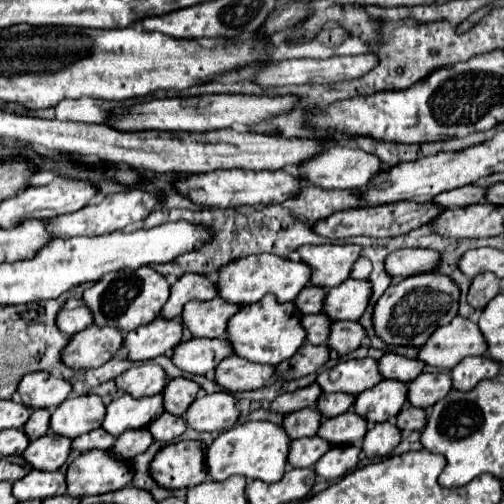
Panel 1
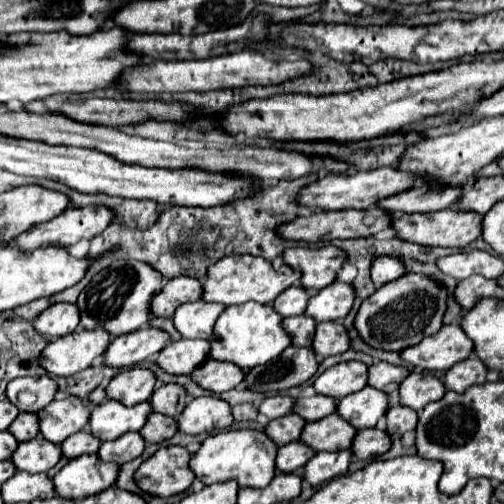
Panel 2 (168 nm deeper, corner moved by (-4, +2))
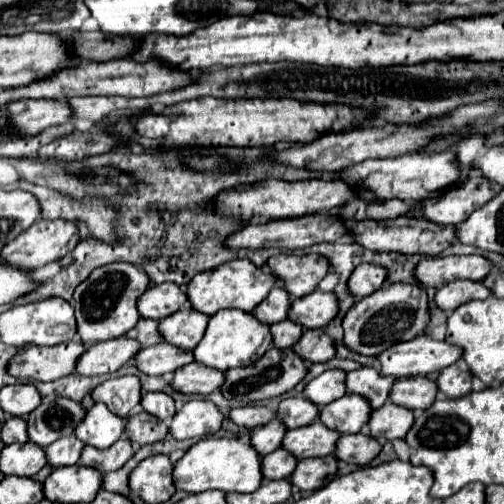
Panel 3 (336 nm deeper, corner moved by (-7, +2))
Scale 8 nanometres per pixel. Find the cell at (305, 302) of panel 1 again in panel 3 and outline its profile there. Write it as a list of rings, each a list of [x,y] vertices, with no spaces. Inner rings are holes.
[[[277,285],[265,301],[261,301],[261,305],[255,307],[253,315],[263,321],[263,323],[277,323],[277,321],[283,321],[287,319],[287,309],[291,307],[291,295],[285,291],[283,285]]]

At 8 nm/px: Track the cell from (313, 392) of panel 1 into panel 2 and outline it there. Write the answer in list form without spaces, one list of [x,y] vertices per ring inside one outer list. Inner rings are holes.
[[[274,395],[274,397],[266,397],[260,403],[258,411],[268,419],[278,419],[278,417],[286,415],[292,409],[292,405],[294,405],[294,399],[290,399],[286,395]]]

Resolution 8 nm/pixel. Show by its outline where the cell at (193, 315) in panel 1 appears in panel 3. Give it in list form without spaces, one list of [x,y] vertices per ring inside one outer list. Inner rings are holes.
[[[183,307],[177,313],[173,313],[171,317],[163,319],[159,323],[159,331],[163,333],[165,341],[169,341],[181,349],[193,351],[195,345],[201,341],[209,319],[211,317],[207,317],[205,313],[199,313],[197,309]]]

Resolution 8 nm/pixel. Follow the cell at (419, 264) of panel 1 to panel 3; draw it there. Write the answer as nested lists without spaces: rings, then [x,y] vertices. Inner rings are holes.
[[[361,263],[349,279],[349,291],[357,299],[361,299],[375,293],[385,283],[385,279],[387,279],[387,269],[383,269],[381,265]]]

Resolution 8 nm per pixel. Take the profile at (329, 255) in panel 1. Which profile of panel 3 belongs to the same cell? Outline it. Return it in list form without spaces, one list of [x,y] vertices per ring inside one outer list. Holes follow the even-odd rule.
[[[279,253],[267,261],[271,271],[285,281],[285,289],[293,297],[303,297],[317,289],[321,279],[329,273],[329,259],[323,255],[289,255]]]

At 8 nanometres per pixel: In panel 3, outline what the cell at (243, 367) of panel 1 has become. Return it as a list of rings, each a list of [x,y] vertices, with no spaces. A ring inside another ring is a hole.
[[[195,361],[177,369],[173,379],[173,389],[181,393],[209,395],[211,391],[219,389],[219,385],[223,385],[223,371],[207,369],[207,365],[199,365]]]

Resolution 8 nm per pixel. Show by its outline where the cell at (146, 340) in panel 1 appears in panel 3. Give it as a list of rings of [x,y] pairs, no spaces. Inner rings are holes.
[[[127,335],[101,341],[91,345],[77,361],[77,373],[79,375],[103,375],[103,373],[115,373],[125,363],[129,363],[135,353],[139,353],[141,343],[137,339],[131,339]]]

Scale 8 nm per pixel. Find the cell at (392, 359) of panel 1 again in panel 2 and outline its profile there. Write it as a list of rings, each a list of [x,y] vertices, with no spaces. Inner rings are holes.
[[[376,363],[368,367],[368,385],[374,389],[380,389],[384,393],[392,393],[400,387],[400,381],[404,381],[404,377],[408,377],[408,369],[406,367],[394,367],[390,363]]]

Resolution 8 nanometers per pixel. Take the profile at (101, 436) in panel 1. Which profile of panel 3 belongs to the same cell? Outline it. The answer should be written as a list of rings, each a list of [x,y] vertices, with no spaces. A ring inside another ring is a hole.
[[[71,435],[71,437],[65,437],[65,439],[51,443],[45,449],[45,455],[47,455],[49,465],[55,465],[55,467],[75,465],[79,461],[79,453],[83,451],[83,447],[85,447],[83,441],[79,441],[75,435]]]

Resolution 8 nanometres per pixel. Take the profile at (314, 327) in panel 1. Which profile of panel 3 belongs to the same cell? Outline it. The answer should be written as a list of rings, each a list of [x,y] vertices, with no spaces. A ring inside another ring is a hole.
[[[285,319],[285,321],[271,325],[271,333],[275,339],[273,345],[285,349],[285,347],[293,347],[295,341],[299,341],[299,337],[303,335],[303,327],[295,325],[295,321],[291,321],[291,319]]]

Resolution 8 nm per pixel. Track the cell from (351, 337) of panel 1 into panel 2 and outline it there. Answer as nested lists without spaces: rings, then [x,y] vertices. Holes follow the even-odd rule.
[[[338,321],[332,323],[320,323],[316,325],[316,335],[312,341],[312,351],[320,357],[330,357],[330,355],[340,355],[348,351],[350,339],[346,333],[346,327]]]

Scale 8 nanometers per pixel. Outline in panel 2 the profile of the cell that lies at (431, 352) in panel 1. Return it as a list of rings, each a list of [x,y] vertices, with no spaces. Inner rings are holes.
[[[442,325],[438,333],[400,351],[402,361],[426,371],[448,371],[452,365],[468,359],[470,355],[472,341],[460,333],[460,325]]]

